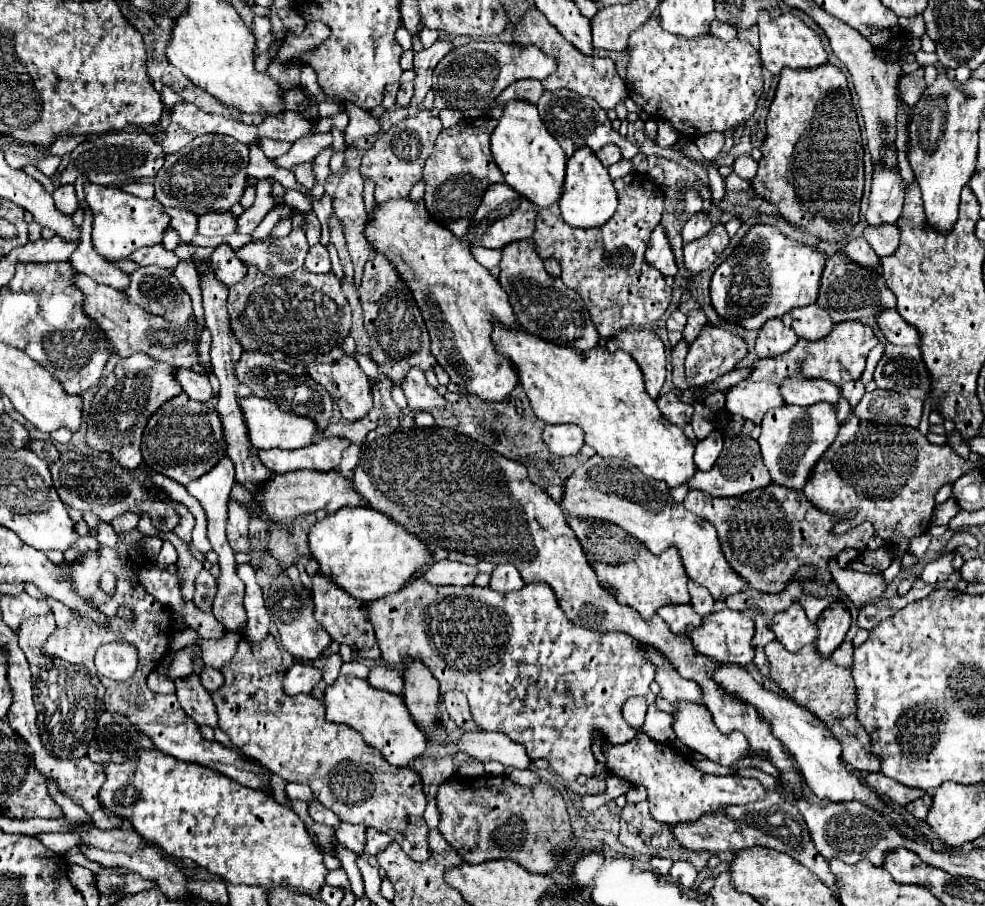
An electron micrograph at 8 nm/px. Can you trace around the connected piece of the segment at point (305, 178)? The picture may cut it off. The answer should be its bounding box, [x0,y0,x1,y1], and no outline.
[293,163,315,189]

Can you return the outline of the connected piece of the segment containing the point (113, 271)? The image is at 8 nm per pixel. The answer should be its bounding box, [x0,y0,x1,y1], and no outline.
[69,237,129,291]

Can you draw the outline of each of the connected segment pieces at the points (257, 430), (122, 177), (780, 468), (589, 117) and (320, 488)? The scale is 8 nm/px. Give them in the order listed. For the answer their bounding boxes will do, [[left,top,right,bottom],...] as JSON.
[[241,395,319,451],[61,127,165,185],[759,403,839,491],[537,89,629,157],[257,471,365,525]]

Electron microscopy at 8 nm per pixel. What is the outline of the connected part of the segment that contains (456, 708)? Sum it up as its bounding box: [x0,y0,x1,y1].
[443,691,481,729]

